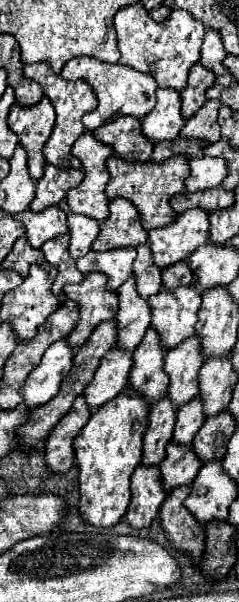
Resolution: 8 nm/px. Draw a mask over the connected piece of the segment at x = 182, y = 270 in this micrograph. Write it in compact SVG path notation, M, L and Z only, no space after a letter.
M176 262L162 270L162 286L168 290L178 288L178 286L188 286L192 280L194 280L194 276L188 270L186 262Z

